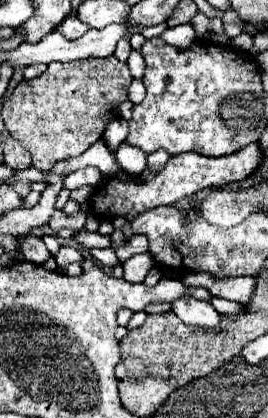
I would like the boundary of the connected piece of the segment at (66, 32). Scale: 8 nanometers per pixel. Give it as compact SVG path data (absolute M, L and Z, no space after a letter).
M66 16L66 20L56 28L64 38L76 40L88 32L88 26L78 20L78 16Z

